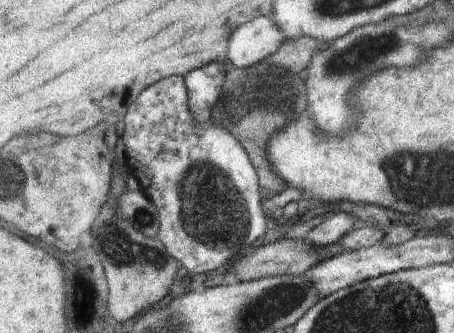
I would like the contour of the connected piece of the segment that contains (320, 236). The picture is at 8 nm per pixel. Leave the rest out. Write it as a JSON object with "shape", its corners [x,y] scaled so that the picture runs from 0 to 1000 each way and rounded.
{"shape":[[[742,640],[733,652],[716,661],[707,676],[698,676],[667,724],[681,736],[716,736],[729,742],[731,733],[744,730],[751,712],[760,709],[778,682],[780,658],[764,640]]]}

